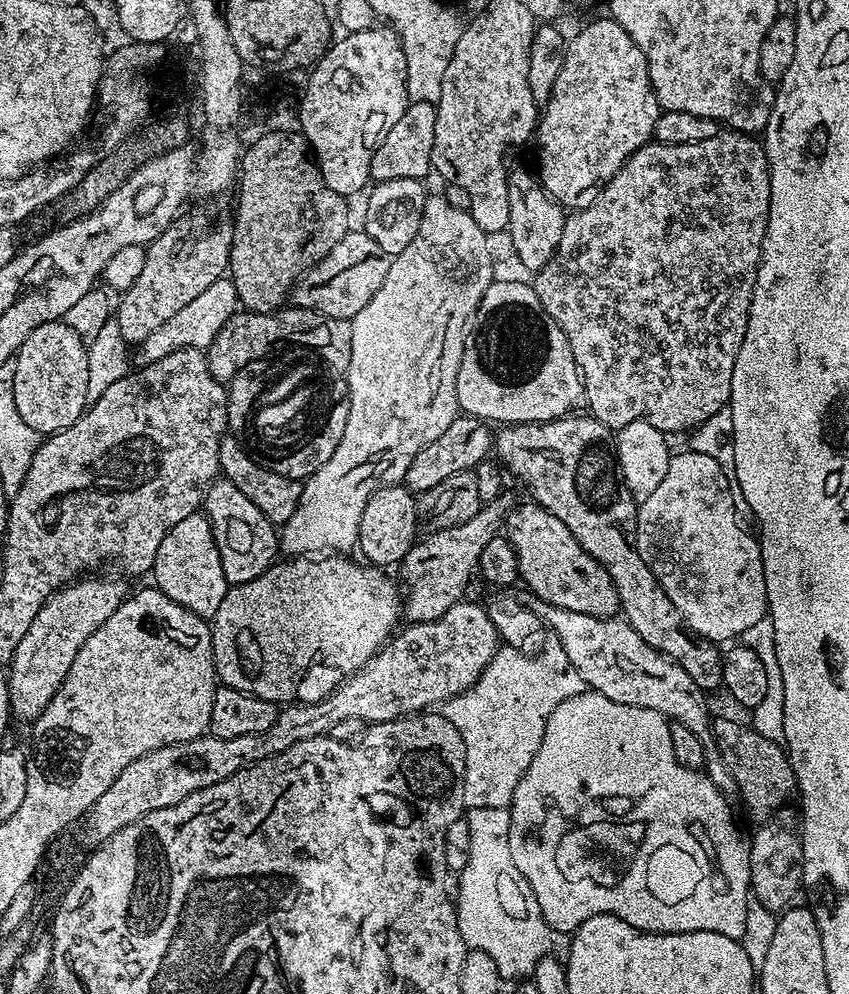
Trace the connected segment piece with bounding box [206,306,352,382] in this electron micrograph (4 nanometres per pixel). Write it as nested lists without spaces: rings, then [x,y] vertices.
[[[295,306],[279,308],[277,312],[249,312],[237,310],[219,330],[217,336],[206,349],[210,374],[221,382],[227,382],[255,360],[263,360],[276,343],[297,344],[300,348],[309,348],[321,356],[323,363],[330,366],[336,374],[347,373],[350,366],[351,320],[330,320],[321,312],[306,310]]]

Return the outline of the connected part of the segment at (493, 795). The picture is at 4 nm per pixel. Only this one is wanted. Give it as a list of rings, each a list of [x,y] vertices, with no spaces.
[[[555,638],[548,639],[543,641],[539,650],[533,652],[523,648],[510,648],[507,646],[498,648],[494,658],[486,666],[486,670],[482,670],[478,682],[474,682],[474,686],[470,686],[462,694],[450,698],[442,706],[443,716],[450,722],[454,722],[454,726],[458,726],[458,734],[462,734],[462,742],[466,746],[466,774],[464,775],[465,809],[508,808],[514,798],[514,790],[518,790],[518,782],[522,782],[522,774],[526,774],[530,762],[534,762],[534,754],[538,754],[538,746],[542,746],[542,734],[546,734],[546,722],[550,722],[550,714],[554,714],[554,710],[558,710],[558,706],[562,706],[562,702],[566,702],[568,698],[574,698],[586,691],[586,685],[581,674],[578,674],[578,670],[570,662],[569,655],[566,654],[559,641]]]

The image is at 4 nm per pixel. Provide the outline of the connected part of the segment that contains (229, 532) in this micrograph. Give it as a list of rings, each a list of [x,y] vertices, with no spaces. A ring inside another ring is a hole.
[[[223,478],[217,479],[204,495],[202,512],[212,523],[212,533],[229,586],[250,582],[277,563],[277,529],[262,514],[262,510],[258,510],[258,506],[254,506],[254,502],[250,502],[250,498],[246,498],[246,494],[242,494],[242,490],[234,486],[234,482]]]

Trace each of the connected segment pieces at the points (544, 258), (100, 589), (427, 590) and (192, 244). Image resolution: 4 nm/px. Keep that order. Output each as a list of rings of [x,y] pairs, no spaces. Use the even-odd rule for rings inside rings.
[[[513,167],[508,173],[508,193],[510,194],[510,222],[506,236],[512,239],[516,260],[529,274],[535,274],[554,258],[558,244],[562,242],[562,232],[566,212],[549,196],[540,184],[537,173],[528,168]]]
[[[88,574],[77,578],[71,584],[57,590],[34,614],[34,622],[30,622],[30,630],[18,642],[18,650],[14,650],[10,663],[6,668],[8,689],[10,690],[10,706],[13,717],[17,721],[35,722],[50,706],[54,694],[62,686],[66,674],[70,674],[70,666],[74,666],[74,658],[78,650],[118,610],[118,606],[130,595],[129,581],[111,580],[108,576]]]
[[[501,494],[496,500],[482,506],[478,514],[470,518],[470,522],[462,522],[462,526],[450,526],[446,530],[428,532],[425,540],[424,537],[417,539],[398,566],[401,576],[399,579],[406,589],[402,600],[402,612],[411,623],[421,624],[442,618],[442,614],[446,614],[450,606],[465,599],[464,591],[467,590],[472,576],[474,580],[474,573],[479,569],[482,549],[488,545],[490,538],[501,535],[508,513],[513,507],[514,501],[508,494]]]
[[[208,212],[181,215],[157,240],[147,245],[148,257],[134,286],[126,290],[114,308],[122,338],[128,346],[137,346],[158,326],[169,321],[178,310],[194,301],[214,281],[228,272],[232,249],[232,220],[212,224]]]

